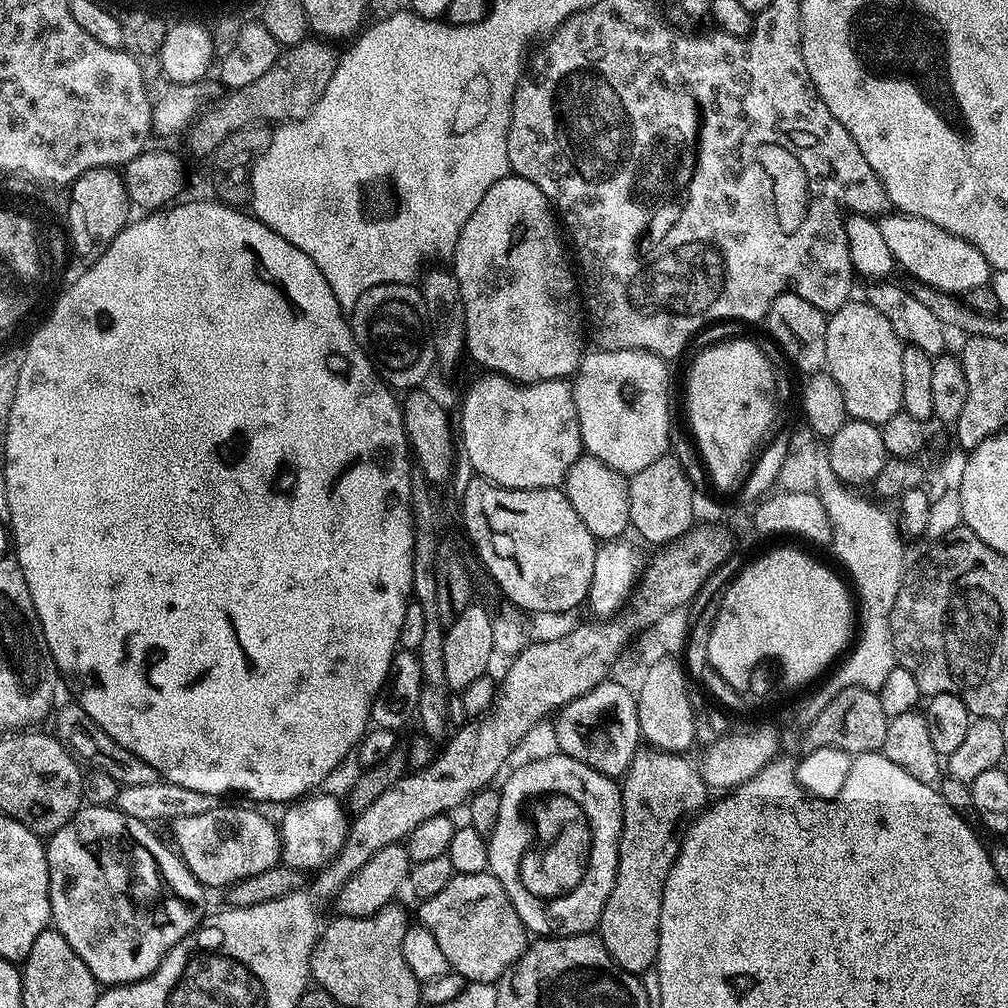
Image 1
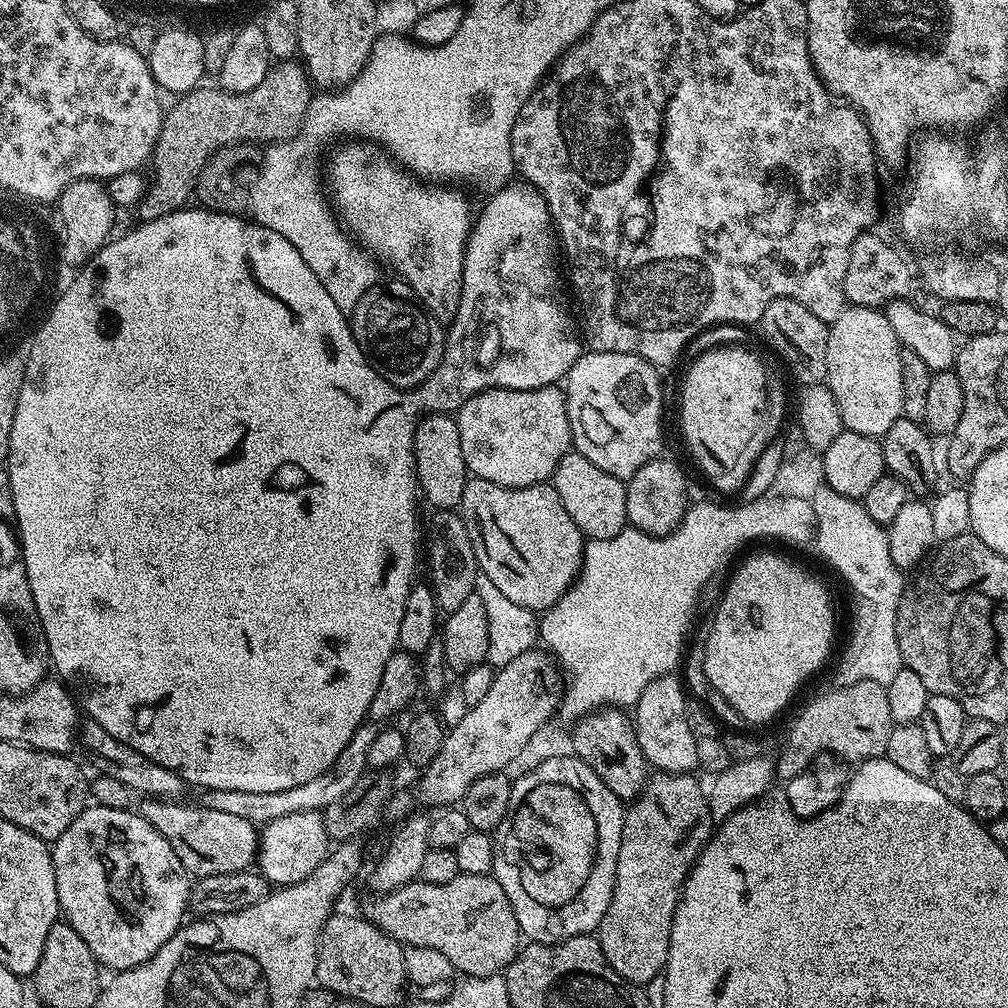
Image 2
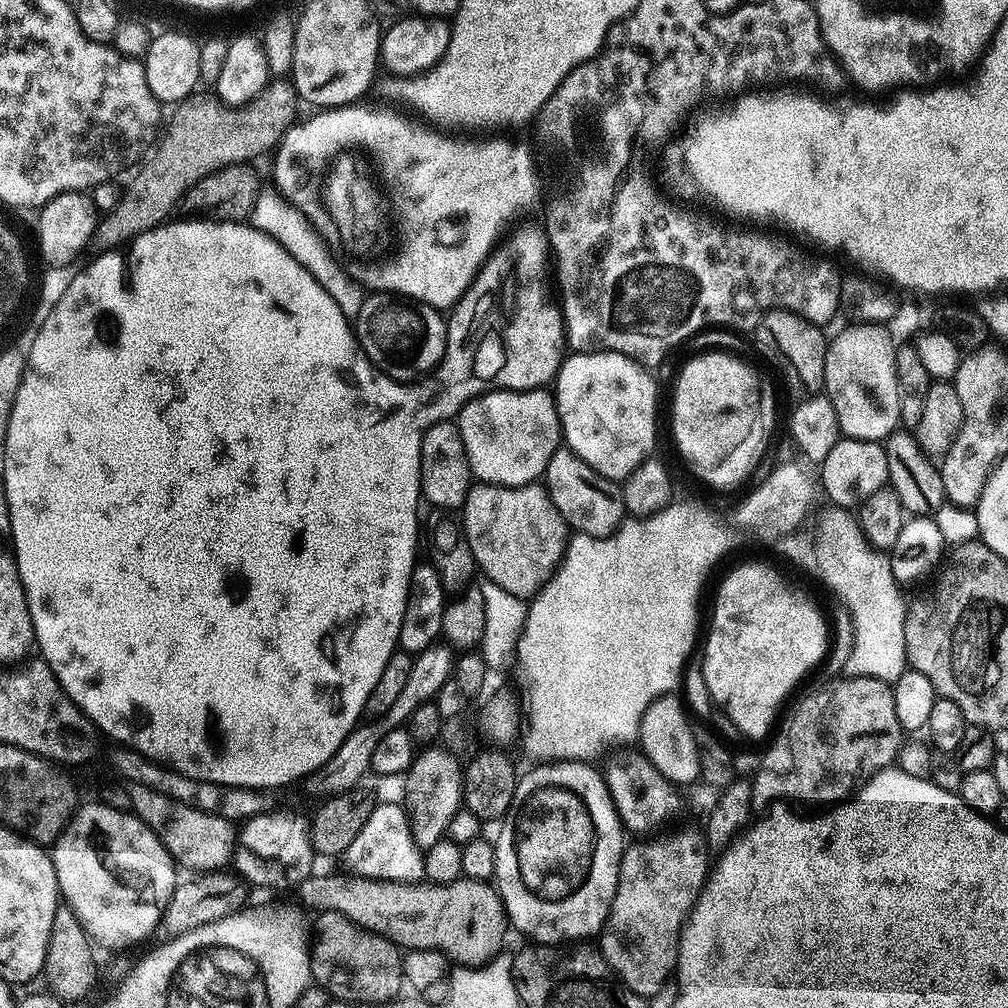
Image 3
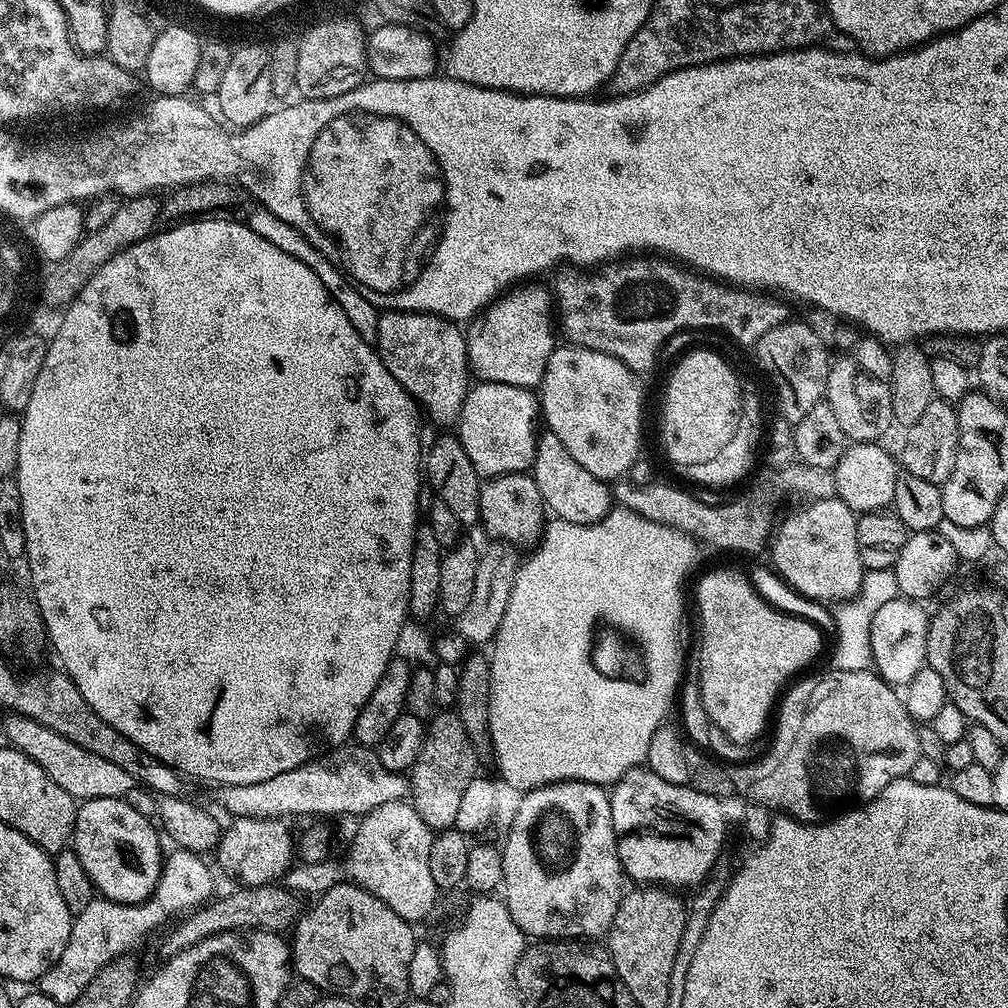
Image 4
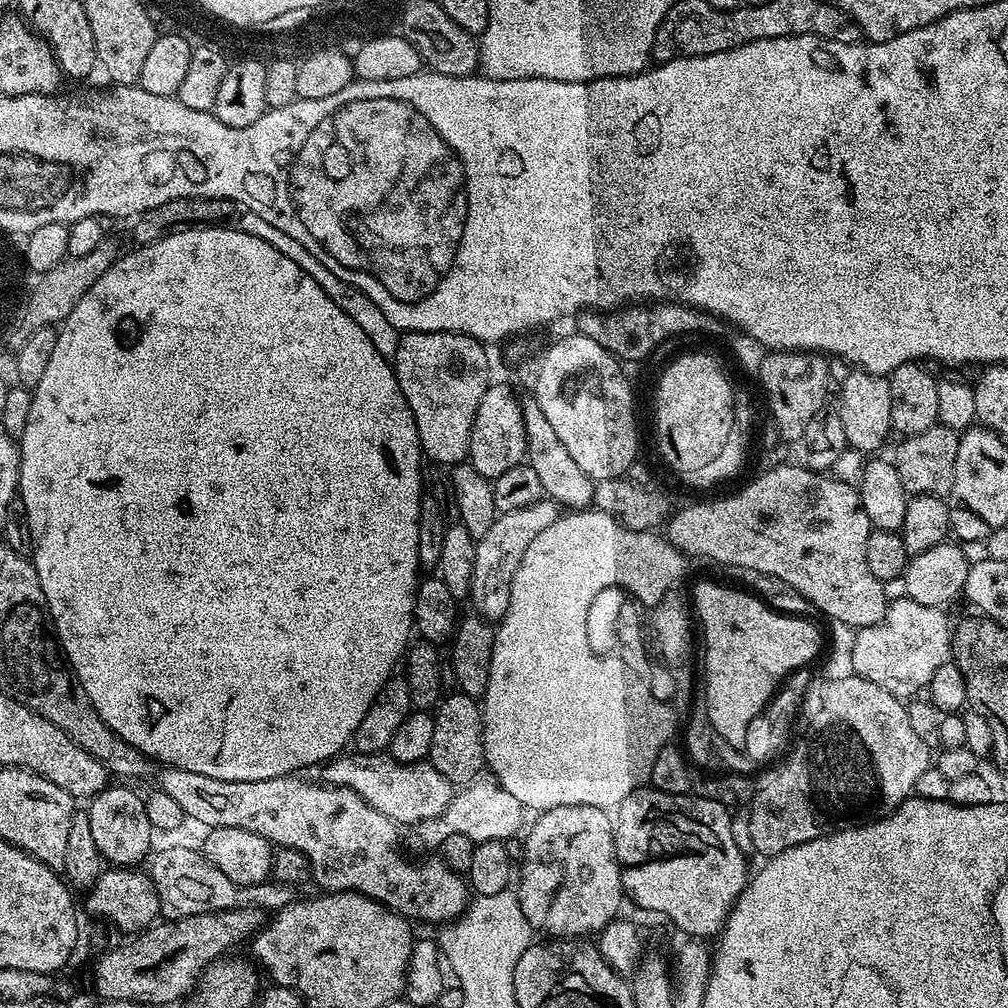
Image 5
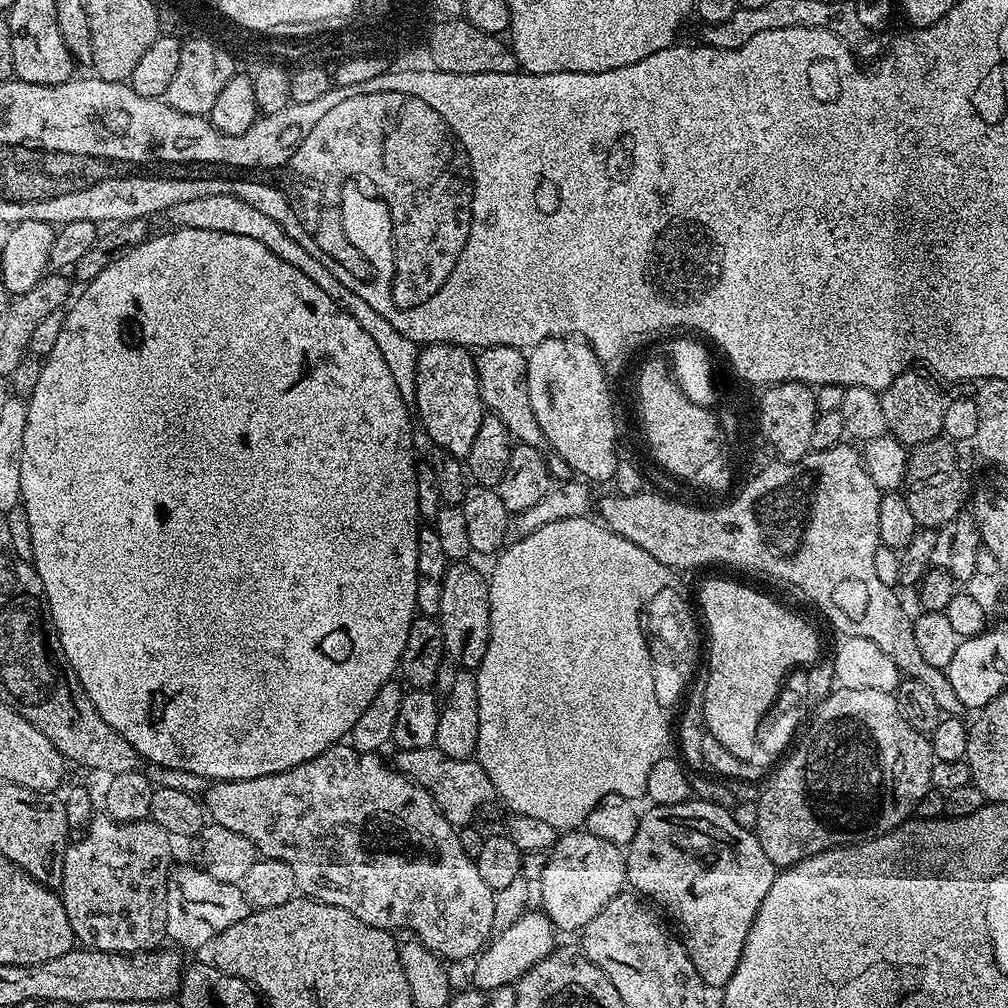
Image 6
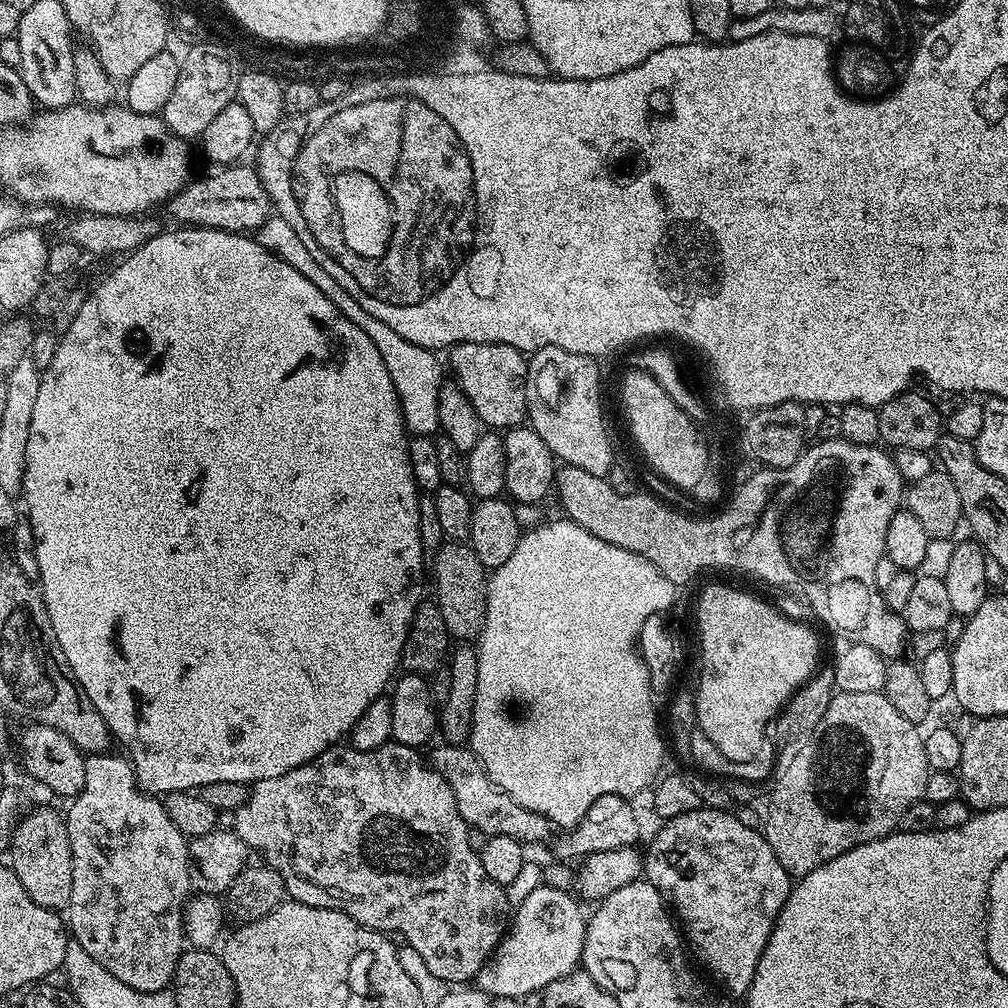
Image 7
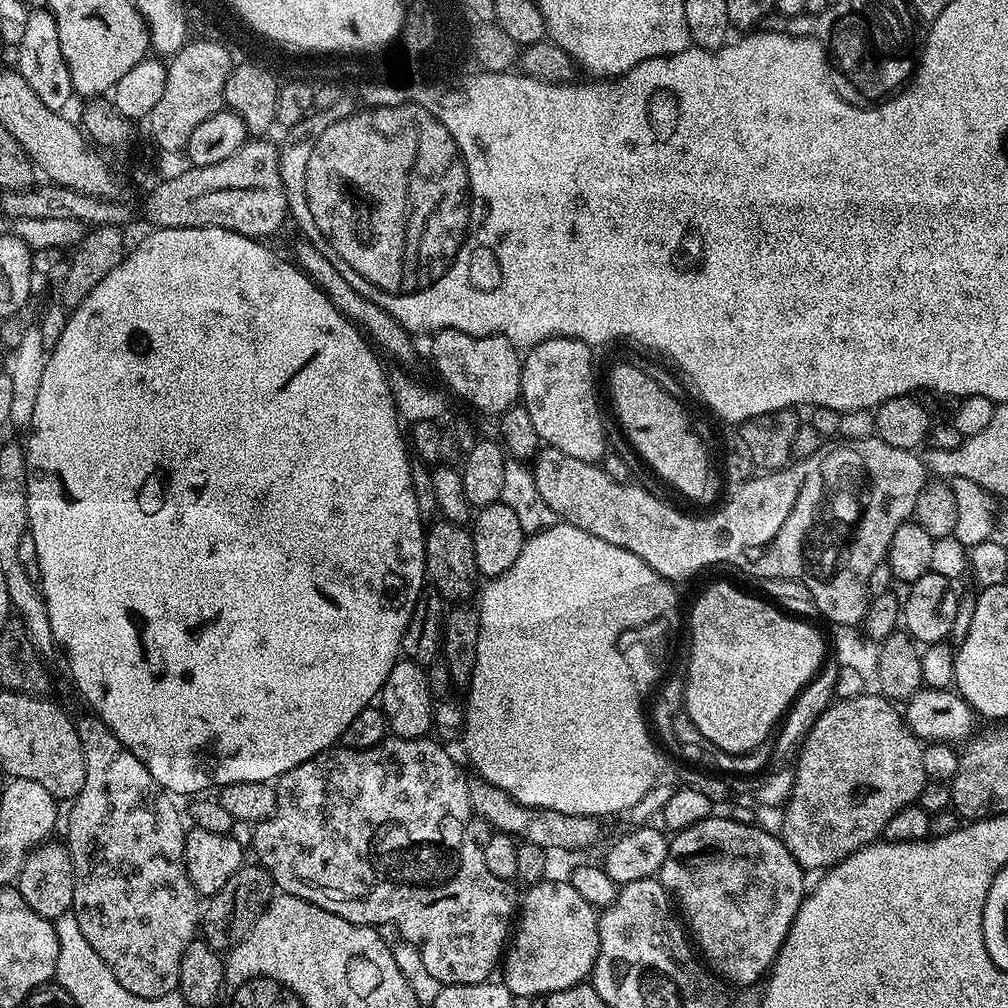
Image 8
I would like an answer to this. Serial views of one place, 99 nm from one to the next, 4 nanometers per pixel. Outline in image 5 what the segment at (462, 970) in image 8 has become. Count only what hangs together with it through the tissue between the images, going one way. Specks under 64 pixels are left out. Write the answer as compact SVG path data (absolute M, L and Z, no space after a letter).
M161 767L159 791L170 794L170 798L175 798L178 806L182 806L185 817L189 821L197 820L198 823L204 824L205 829L209 828L241 828L242 830L250 830L252 834L262 834L262 838L266 838L268 843L275 846L277 849L293 848L302 852L310 865L310 876L314 881L316 879L317 889L329 892L360 892L363 896L368 896L372 900L376 900L380 904L385 904L387 908L391 908L400 913L401 916L409 921L417 922L416 920L425 920L428 924L436 924L435 926L443 925L445 922L455 921L459 919L465 912L466 907L470 903L470 885L461 873L456 872L447 864L443 858L437 860L424 860L421 864L415 864L412 860L407 860L400 853L400 848L396 843L399 842L400 836L396 833L398 829L397 821L391 820L388 816L383 816L374 806L370 806L360 797L357 792L329 784L327 782L319 782L315 784L312 780L303 780L303 775L289 774L279 776L278 778L270 778L269 780L219 780L218 778L206 778L206 774L194 774L190 770L182 770L181 768Z

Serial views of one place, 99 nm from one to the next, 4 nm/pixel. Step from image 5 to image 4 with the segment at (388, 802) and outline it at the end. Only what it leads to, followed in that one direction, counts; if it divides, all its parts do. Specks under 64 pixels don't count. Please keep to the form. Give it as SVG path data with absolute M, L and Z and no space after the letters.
M352 742L294 770L274 774L274 778L249 784L225 784L215 791L229 817L287 821L288 816L324 818L320 816L340 816L343 812L363 818L388 802L404 800L409 795L410 784L401 773L386 770L375 750Z

